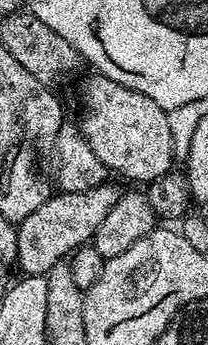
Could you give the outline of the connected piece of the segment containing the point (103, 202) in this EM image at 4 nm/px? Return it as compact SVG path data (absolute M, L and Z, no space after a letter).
M111 183L93 186L93 190L60 191L51 195L45 206L37 206L29 218L18 221L17 268L23 276L46 276L53 266L64 263L75 249L94 241L97 226L101 226L109 210L117 206L121 195L121 188Z

